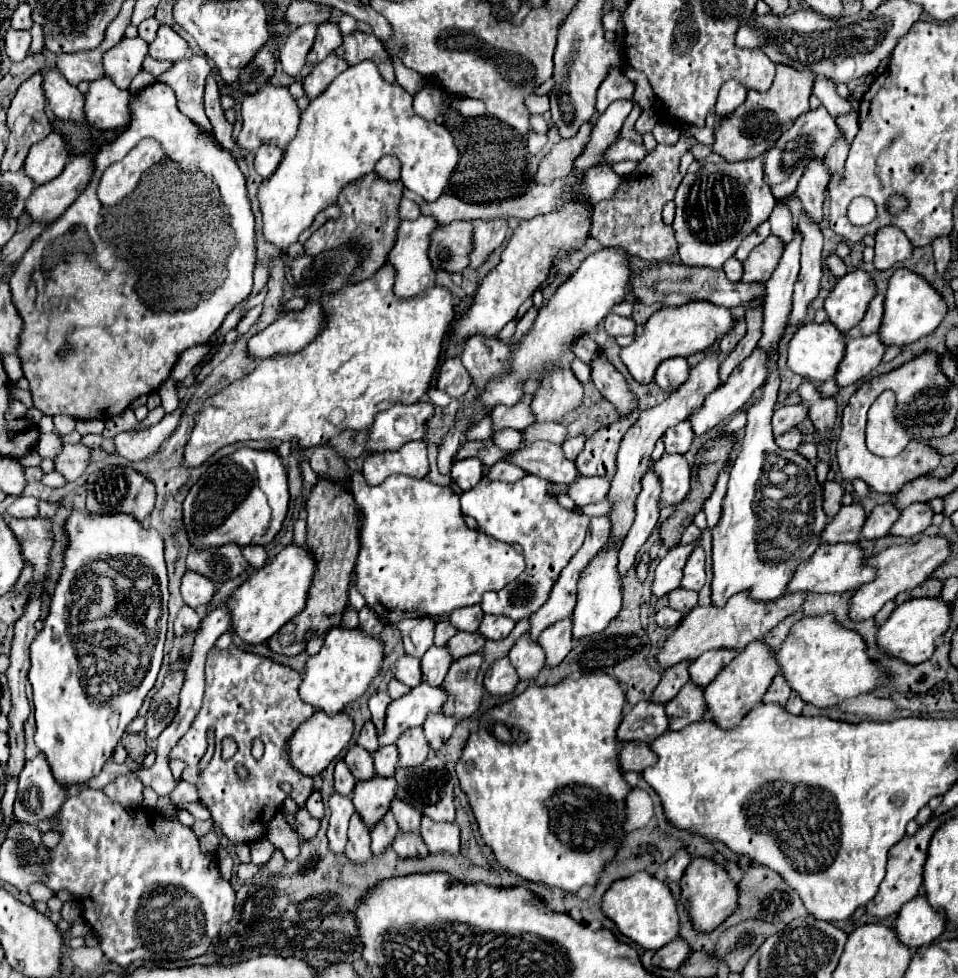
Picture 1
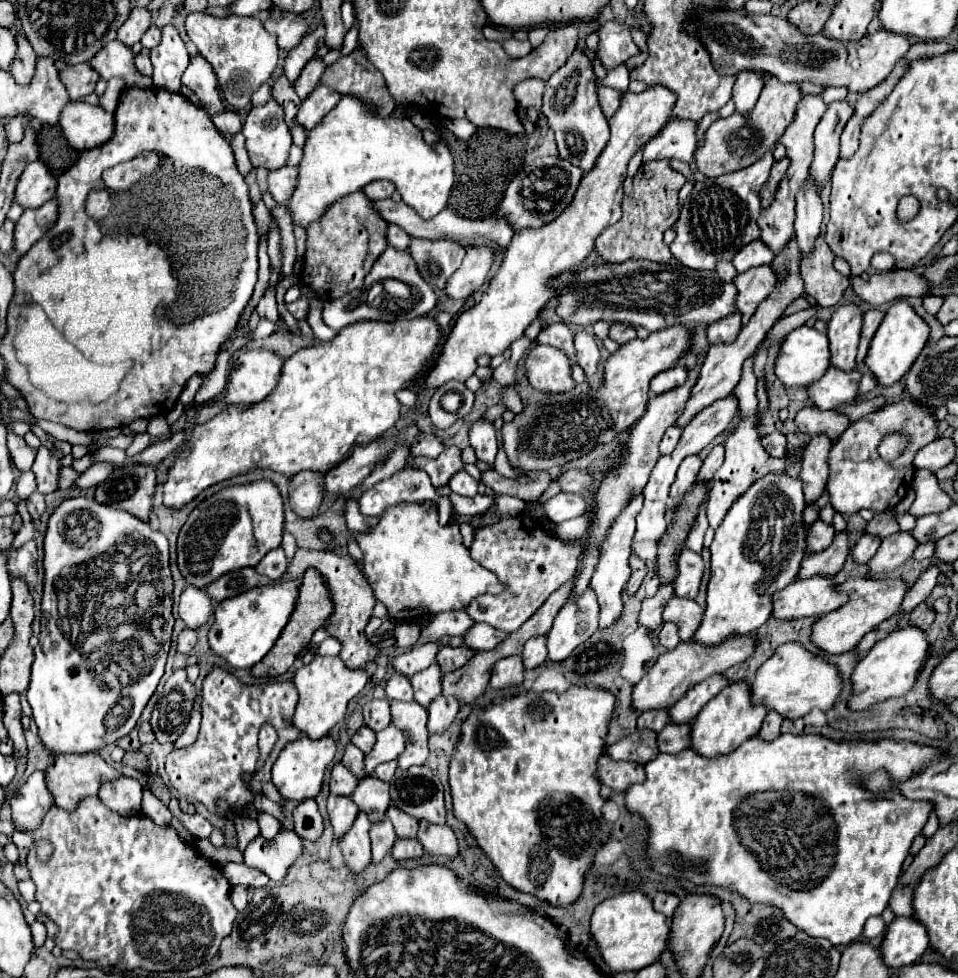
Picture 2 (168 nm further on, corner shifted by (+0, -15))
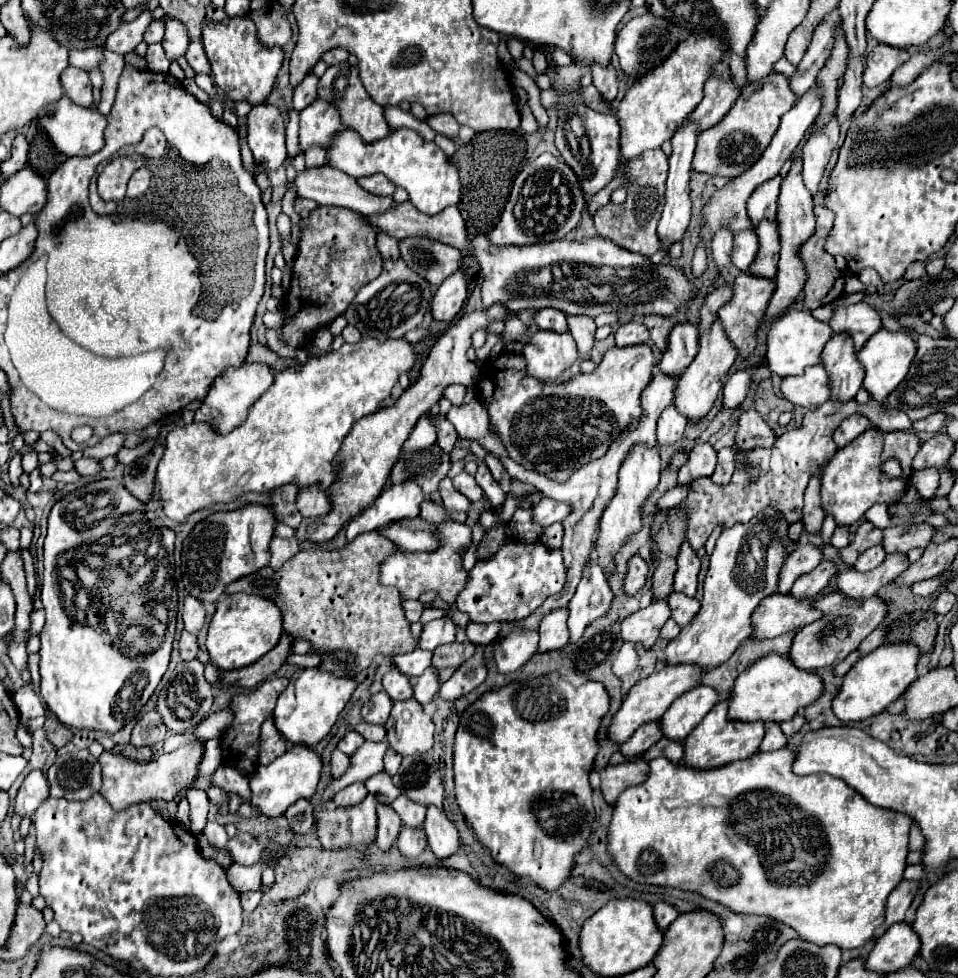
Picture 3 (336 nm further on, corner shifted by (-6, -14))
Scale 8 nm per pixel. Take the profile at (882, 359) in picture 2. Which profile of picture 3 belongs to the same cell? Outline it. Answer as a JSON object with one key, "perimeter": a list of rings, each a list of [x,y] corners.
{"perimeter":[[[882,328],[876,336],[872,336],[864,344],[864,350],[858,352],[858,362],[864,366],[866,372],[864,390],[870,394],[872,400],[884,402],[884,398],[888,398],[888,394],[906,378],[914,354],[916,354],[916,344],[908,332],[890,332]]]}

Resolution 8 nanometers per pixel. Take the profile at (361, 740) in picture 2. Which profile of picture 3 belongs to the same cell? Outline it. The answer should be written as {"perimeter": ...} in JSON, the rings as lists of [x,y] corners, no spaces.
{"perimeter":[[[360,722],[354,730],[356,730],[358,734],[362,734],[366,740],[372,740],[372,742],[384,742],[384,738],[386,738],[386,730],[384,730],[384,726],[376,726],[376,724]]]}

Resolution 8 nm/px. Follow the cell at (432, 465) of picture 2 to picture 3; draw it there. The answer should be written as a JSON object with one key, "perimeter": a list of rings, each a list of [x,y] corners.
{"perimeter":[[[436,444],[416,452],[404,452],[394,464],[390,474],[390,484],[400,484],[406,480],[418,482],[424,496],[436,492],[438,482],[450,470],[450,456],[442,452]]]}

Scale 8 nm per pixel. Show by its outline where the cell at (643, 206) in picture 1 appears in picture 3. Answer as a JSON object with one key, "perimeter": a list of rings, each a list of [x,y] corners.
{"perimeter":[[[656,148],[656,150],[646,150],[640,154],[640,158],[632,158],[622,166],[624,176],[630,178],[626,184],[628,196],[624,204],[614,204],[608,202],[606,206],[598,208],[594,216],[594,226],[600,236],[614,240],[618,246],[638,252],[644,256],[656,254],[660,250],[660,238],[656,232],[662,208],[664,208],[664,192],[666,192],[666,176],[668,176],[668,156]]]}

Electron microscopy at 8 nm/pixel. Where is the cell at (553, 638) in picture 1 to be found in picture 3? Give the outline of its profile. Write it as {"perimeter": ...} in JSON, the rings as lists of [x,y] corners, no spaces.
{"perimeter":[[[592,560],[588,566],[584,566],[584,578],[580,580],[576,594],[570,600],[570,640],[576,642],[584,634],[586,626],[604,616],[610,610],[612,602],[612,590],[606,582],[606,576],[596,560]]]}

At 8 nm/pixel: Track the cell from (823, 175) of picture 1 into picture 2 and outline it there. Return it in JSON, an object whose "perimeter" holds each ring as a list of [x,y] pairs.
{"perimeter":[[[834,101],[822,115],[814,133],[814,159],[810,165],[810,181],[820,193],[832,175],[838,161],[838,141],[844,125],[848,123],[854,109],[846,101]]]}

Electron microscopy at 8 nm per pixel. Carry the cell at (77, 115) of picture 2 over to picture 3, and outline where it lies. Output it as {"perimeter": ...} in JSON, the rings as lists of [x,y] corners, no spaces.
{"perimeter":[[[66,96],[48,104],[40,112],[40,118],[36,118],[36,126],[44,130],[50,144],[64,156],[90,156],[104,146],[104,130],[106,130],[104,116],[94,108],[82,108],[74,104]]]}

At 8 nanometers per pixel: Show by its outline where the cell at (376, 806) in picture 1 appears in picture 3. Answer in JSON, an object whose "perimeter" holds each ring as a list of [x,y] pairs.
{"perimeter":[[[380,772],[380,774],[374,774],[372,778],[368,778],[368,782],[364,782],[368,792],[376,796],[378,802],[382,804],[390,804],[396,796],[400,796],[400,790],[392,784],[392,776],[386,774],[386,772]]]}

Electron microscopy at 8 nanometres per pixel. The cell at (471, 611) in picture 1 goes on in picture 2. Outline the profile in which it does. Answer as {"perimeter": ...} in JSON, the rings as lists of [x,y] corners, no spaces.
{"perimeter":[[[448,611],[448,613],[438,613],[434,615],[432,623],[426,625],[420,633],[422,641],[434,639],[440,641],[442,637],[466,637],[466,631],[470,631],[470,627],[474,625],[474,621],[470,619],[470,615],[466,615],[466,611]]]}

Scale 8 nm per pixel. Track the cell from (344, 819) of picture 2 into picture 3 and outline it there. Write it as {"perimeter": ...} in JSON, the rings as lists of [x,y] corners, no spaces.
{"perimeter":[[[356,782],[356,784],[350,784],[350,786],[346,786],[344,790],[340,790],[336,796],[334,796],[334,804],[336,806],[354,806],[356,802],[362,802],[364,800],[364,794],[368,794],[366,792],[366,788],[364,788],[364,784],[360,782]]]}

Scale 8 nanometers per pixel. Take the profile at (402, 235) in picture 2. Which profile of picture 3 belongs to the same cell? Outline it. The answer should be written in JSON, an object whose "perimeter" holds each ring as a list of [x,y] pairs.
{"perimeter":[[[378,234],[376,236],[376,248],[378,248],[382,260],[390,260],[390,258],[396,260],[400,256],[400,252],[398,252],[398,240],[390,238],[386,234]]]}

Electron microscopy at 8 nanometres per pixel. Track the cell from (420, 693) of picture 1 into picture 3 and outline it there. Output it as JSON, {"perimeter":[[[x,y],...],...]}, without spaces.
{"perimeter":[[[364,742],[356,754],[350,756],[350,768],[340,776],[332,778],[332,782],[322,792],[322,802],[330,802],[338,790],[342,790],[348,784],[364,782],[372,774],[382,772],[382,758],[386,752],[386,742]]]}

